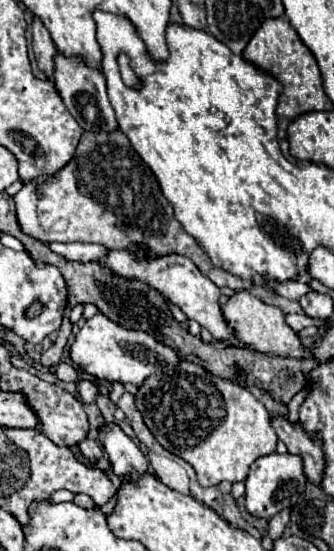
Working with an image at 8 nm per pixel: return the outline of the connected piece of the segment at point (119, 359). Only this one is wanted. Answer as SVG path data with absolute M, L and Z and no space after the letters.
M96 314L94 318L86 320L84 326L76 332L74 342L70 346L70 358L76 368L80 368L86 374L92 374L96 378L104 378L110 382L130 382L134 386L140 386L148 376L164 374L164 364L174 364L180 356L168 348L150 338L146 332L140 330L126 330L106 318L104 314Z

